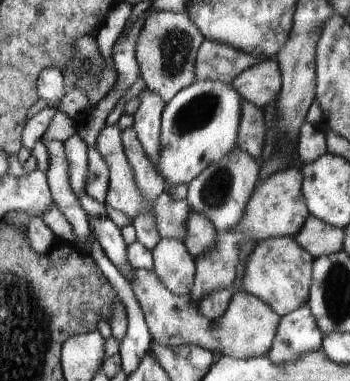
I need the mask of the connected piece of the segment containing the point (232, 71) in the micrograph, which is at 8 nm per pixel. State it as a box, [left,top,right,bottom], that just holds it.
[195,41,268,84]

